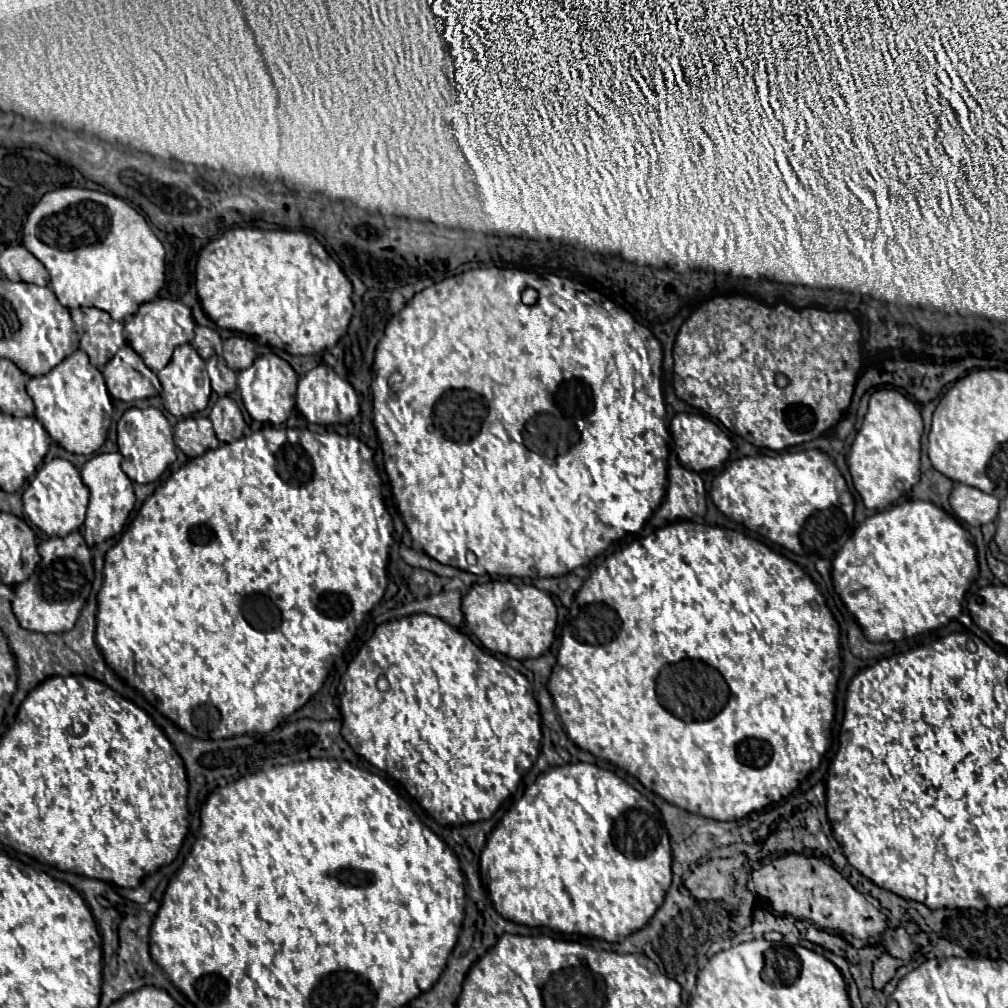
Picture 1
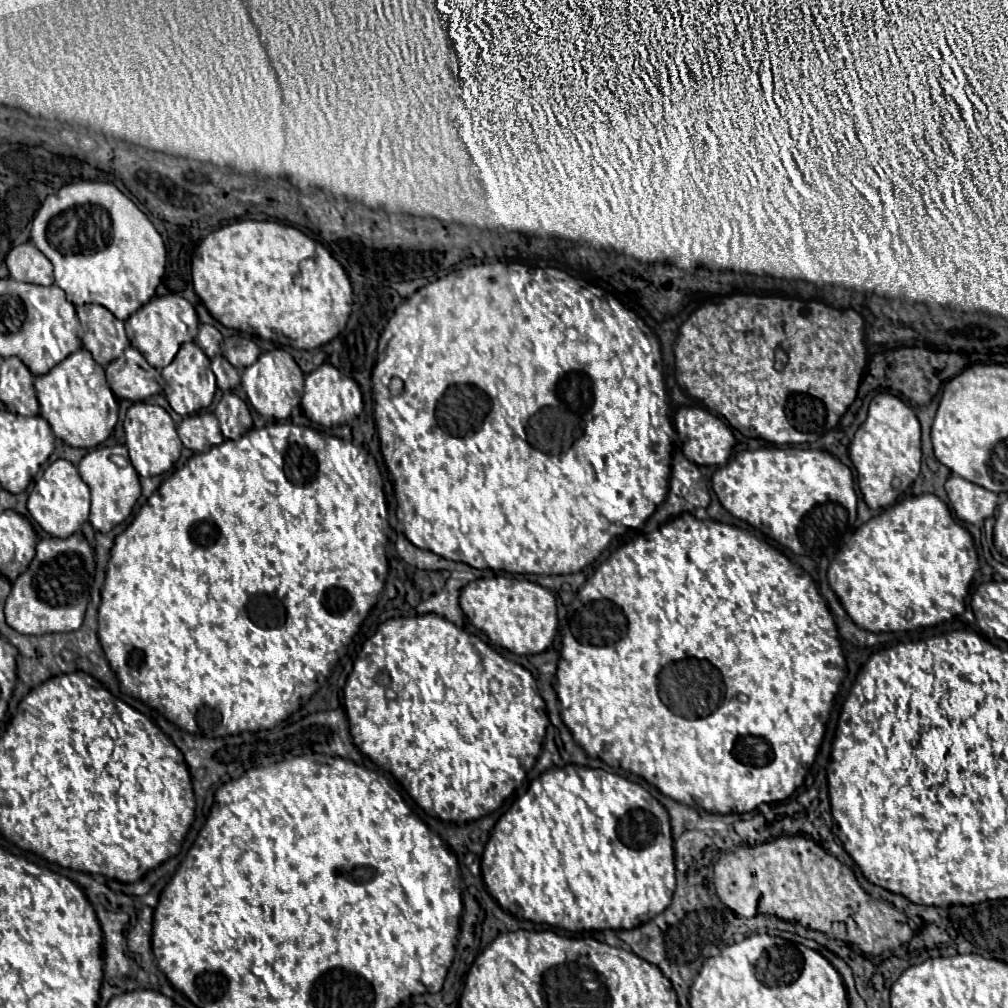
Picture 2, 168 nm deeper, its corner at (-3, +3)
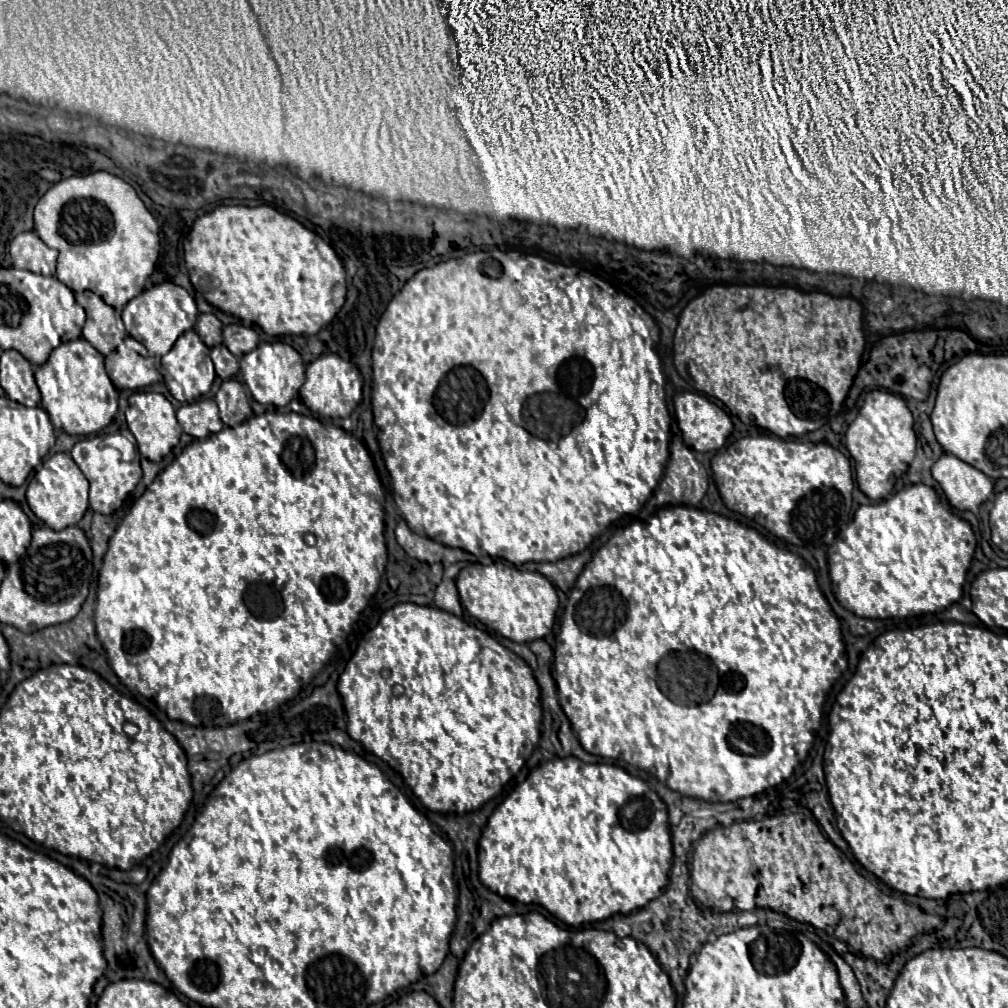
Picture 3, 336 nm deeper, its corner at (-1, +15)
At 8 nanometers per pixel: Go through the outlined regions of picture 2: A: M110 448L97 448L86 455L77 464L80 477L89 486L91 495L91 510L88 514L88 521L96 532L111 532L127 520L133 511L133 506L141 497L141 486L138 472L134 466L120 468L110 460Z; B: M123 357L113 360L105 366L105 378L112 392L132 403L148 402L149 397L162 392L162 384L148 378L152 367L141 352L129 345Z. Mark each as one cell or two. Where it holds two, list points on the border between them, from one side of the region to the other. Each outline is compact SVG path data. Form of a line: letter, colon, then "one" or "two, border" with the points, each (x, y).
A: one
B: two, border (122, 357), (129, 361), (132, 360), (148, 372)

